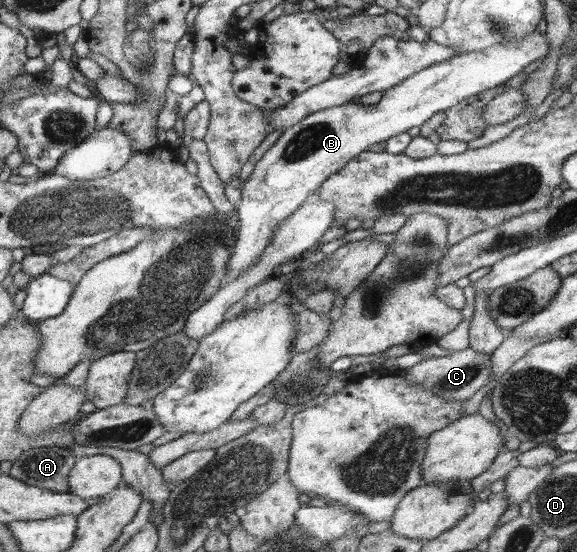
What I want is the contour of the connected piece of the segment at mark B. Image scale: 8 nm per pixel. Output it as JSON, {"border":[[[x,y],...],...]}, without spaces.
{"border":[[[539,31],[531,32],[529,36],[525,36],[525,38],[517,39],[517,42],[509,42],[509,39],[505,39],[501,44],[495,44],[495,46],[491,46],[491,48],[486,48],[485,50],[481,50],[481,52],[474,52],[469,54],[459,54],[458,56],[451,57],[451,59],[447,59],[447,61],[443,61],[441,63],[435,63],[435,65],[431,65],[431,67],[427,67],[427,69],[423,69],[423,71],[419,71],[414,73],[411,77],[405,78],[401,83],[394,85],[391,89],[385,90],[383,97],[373,105],[363,105],[362,103],[357,103],[356,101],[351,101],[349,103],[345,103],[343,105],[337,105],[335,107],[329,107],[327,109],[321,109],[319,111],[315,111],[311,113],[311,115],[305,117],[303,120],[299,121],[299,123],[289,127],[287,130],[283,132],[283,135],[279,137],[279,140],[274,143],[274,145],[269,148],[266,153],[261,157],[261,159],[256,163],[253,172],[246,179],[245,185],[243,186],[241,200],[239,205],[236,207],[236,219],[240,223],[237,225],[239,230],[237,231],[237,240],[235,245],[232,248],[232,254],[230,255],[231,261],[230,264],[227,265],[227,279],[231,277],[235,277],[241,272],[245,272],[245,270],[249,270],[249,268],[253,268],[255,264],[257,264],[257,260],[259,260],[260,255],[268,248],[270,245],[270,240],[272,235],[274,235],[274,229],[282,223],[286,217],[290,215],[294,215],[299,208],[302,207],[303,204],[307,203],[307,201],[315,195],[317,190],[321,187],[322,183],[329,179],[329,177],[333,176],[334,173],[337,173],[341,168],[346,167],[346,164],[353,160],[354,157],[361,155],[363,152],[366,152],[371,145],[375,145],[375,143],[381,143],[381,141],[390,140],[391,137],[399,136],[401,133],[408,132],[411,128],[421,127],[427,120],[429,120],[433,115],[438,114],[439,111],[446,111],[446,109],[453,108],[454,105],[461,104],[463,100],[467,100],[470,97],[477,96],[478,93],[485,92],[488,89],[493,89],[498,85],[505,84],[508,79],[511,77],[515,77],[518,73],[521,73],[525,67],[539,58],[544,59],[547,57],[547,53],[549,53],[549,44],[547,44],[547,39],[545,39],[544,35],[541,35]]]}

